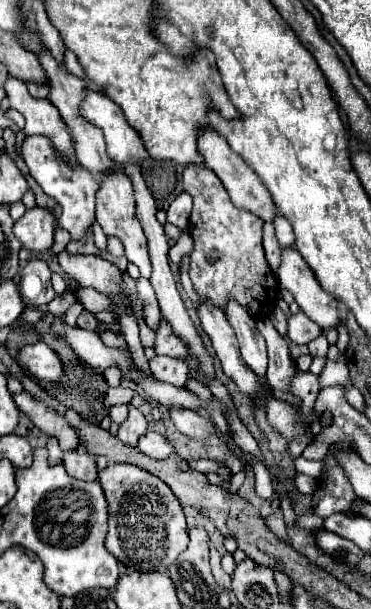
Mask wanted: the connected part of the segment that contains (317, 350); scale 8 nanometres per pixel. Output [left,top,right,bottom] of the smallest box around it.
[309,336,329,358]

